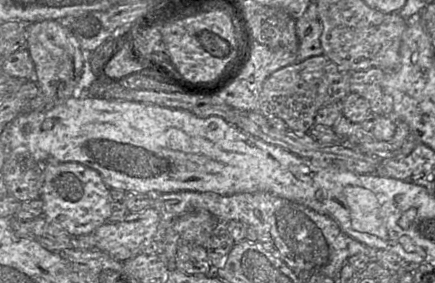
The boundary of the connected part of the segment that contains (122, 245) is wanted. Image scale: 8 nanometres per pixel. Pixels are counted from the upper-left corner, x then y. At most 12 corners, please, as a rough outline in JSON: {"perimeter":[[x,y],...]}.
{"perimeter":[[154,207],[107,221],[96,249],[124,262],[155,238]]}

